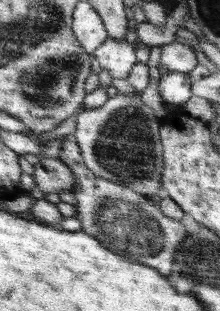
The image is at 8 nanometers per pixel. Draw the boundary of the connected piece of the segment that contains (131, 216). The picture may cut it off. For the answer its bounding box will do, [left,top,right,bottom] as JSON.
[57,135,187,277]

